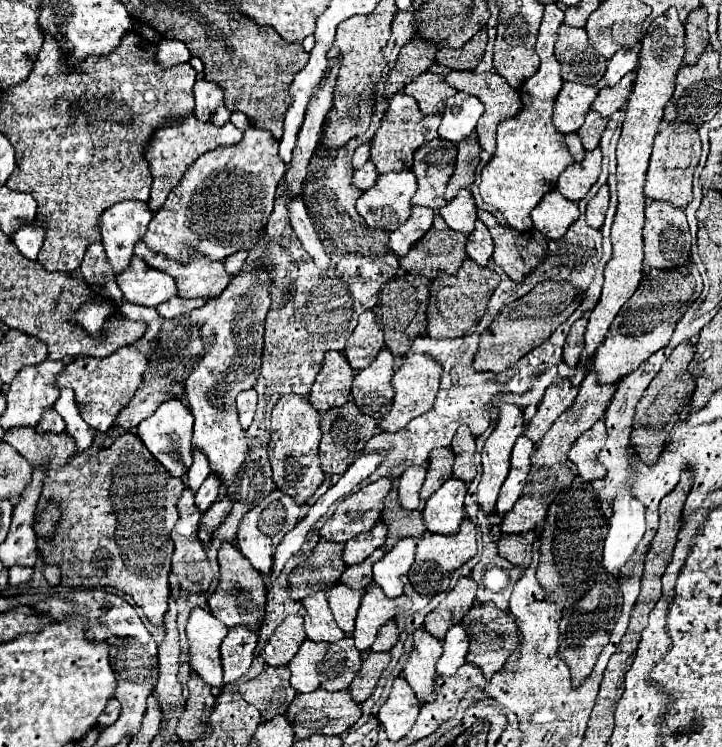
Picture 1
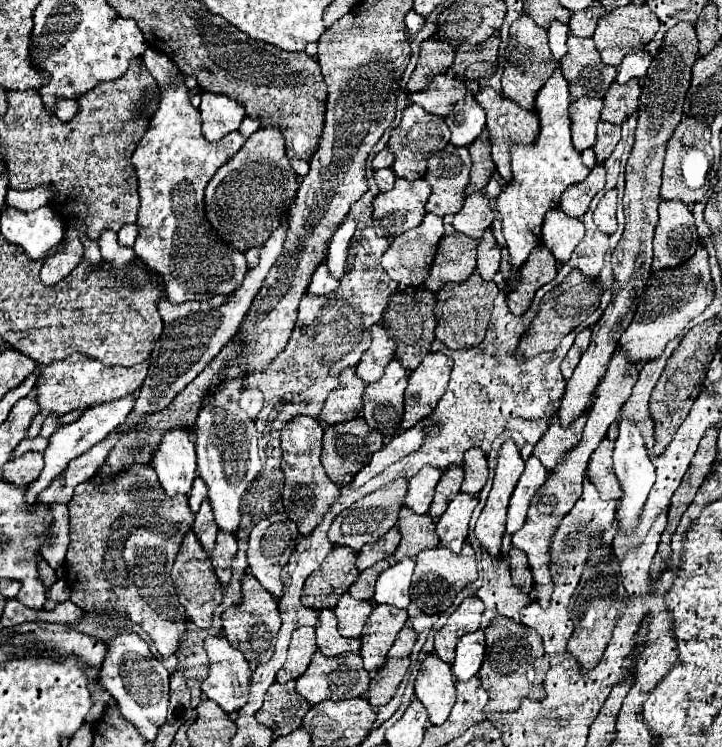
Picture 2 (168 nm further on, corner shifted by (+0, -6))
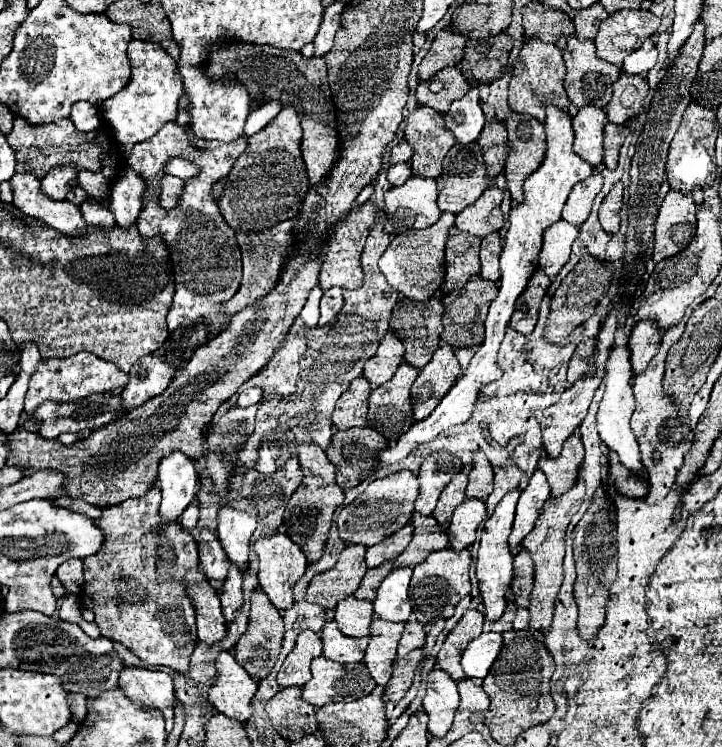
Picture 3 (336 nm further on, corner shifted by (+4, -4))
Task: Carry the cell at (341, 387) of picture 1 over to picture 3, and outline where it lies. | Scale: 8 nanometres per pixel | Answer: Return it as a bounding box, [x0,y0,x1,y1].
[333,377,369,429]

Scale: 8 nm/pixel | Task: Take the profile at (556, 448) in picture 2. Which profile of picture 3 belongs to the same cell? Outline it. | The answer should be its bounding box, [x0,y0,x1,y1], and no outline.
[539,435,585,499]

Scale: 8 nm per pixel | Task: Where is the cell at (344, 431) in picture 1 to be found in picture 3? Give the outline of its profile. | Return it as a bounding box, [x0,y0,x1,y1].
[327,427,385,489]

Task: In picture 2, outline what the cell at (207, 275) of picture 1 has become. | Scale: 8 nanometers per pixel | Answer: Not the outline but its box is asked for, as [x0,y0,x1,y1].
[131,49,247,303]

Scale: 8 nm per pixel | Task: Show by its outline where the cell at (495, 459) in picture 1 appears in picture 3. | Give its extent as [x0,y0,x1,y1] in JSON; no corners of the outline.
[477,491,521,621]

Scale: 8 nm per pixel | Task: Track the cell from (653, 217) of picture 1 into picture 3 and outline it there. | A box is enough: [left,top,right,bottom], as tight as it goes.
[655,191,697,263]

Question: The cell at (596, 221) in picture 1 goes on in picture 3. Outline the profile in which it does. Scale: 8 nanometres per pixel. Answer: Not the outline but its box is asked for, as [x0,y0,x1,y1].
[599,181,623,233]

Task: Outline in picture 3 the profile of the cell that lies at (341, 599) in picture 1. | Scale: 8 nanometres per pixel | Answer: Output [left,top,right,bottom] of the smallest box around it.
[335,595,373,637]

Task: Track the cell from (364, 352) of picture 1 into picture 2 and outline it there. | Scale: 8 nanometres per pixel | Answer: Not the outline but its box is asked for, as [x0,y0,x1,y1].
[355,325,395,383]

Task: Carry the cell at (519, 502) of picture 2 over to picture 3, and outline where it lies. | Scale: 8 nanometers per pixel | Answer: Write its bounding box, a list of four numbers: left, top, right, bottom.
[509,469,551,555]

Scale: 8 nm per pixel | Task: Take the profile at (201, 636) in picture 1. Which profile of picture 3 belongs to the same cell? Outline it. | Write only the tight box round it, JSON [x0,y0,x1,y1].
[209,651,257,723]

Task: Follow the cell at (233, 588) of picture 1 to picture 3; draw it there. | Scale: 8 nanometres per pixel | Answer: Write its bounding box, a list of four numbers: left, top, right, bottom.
[233,591,285,679]

